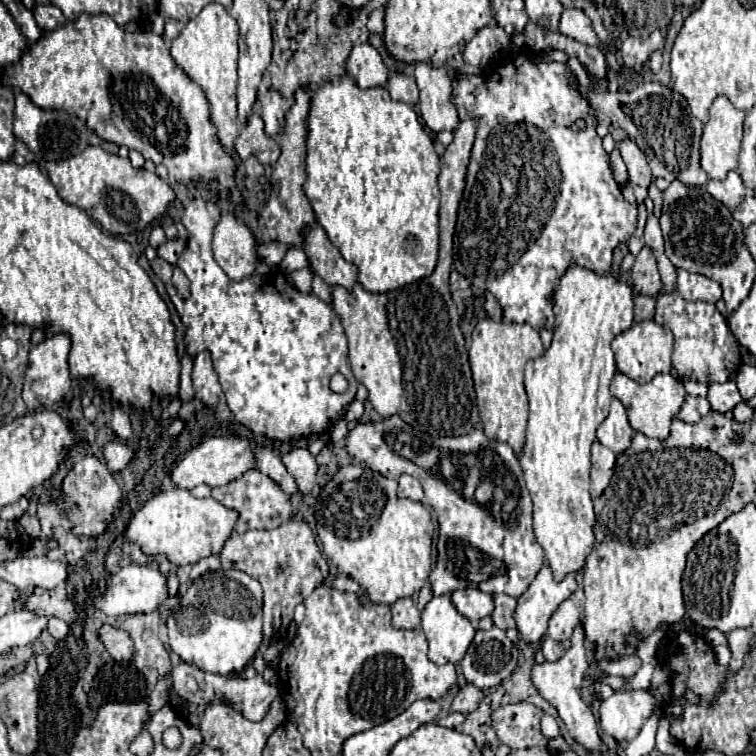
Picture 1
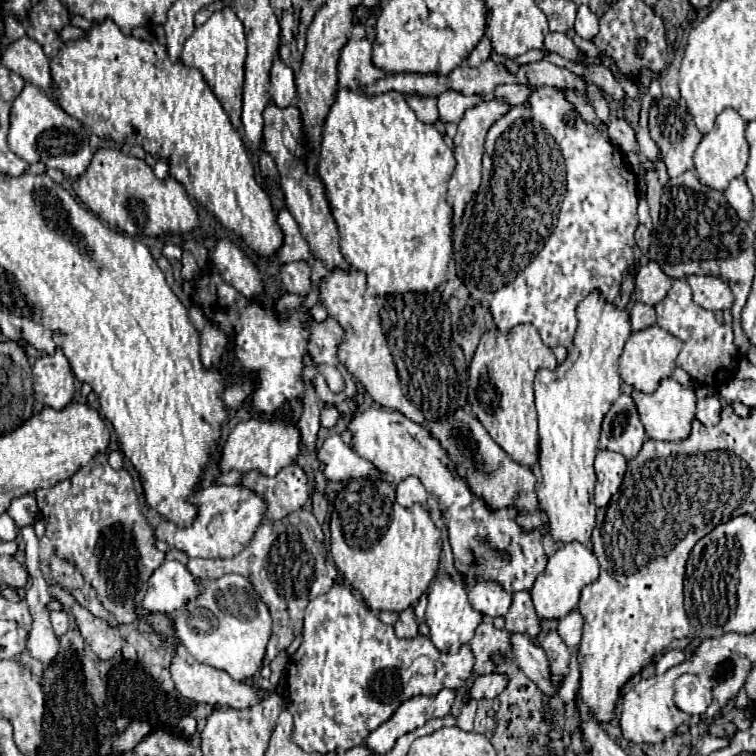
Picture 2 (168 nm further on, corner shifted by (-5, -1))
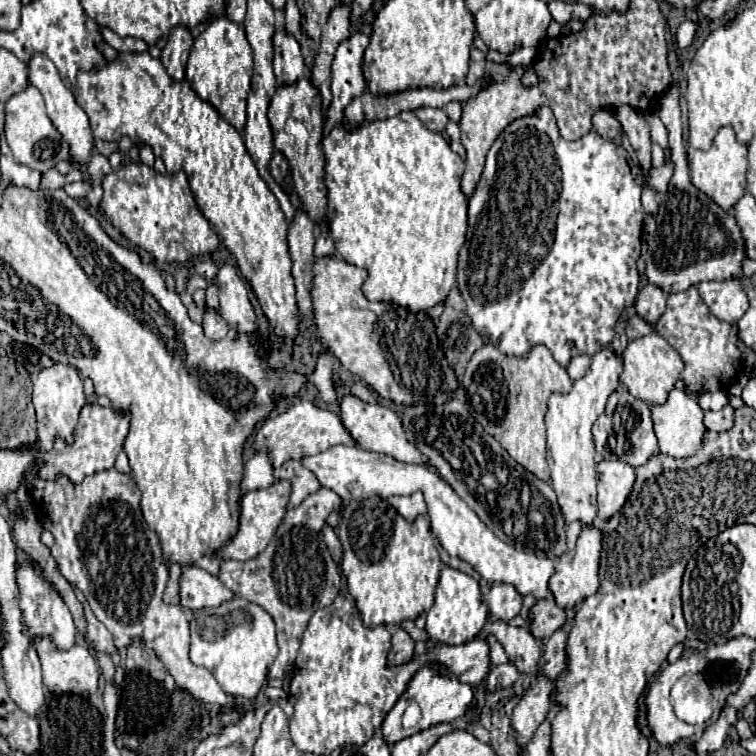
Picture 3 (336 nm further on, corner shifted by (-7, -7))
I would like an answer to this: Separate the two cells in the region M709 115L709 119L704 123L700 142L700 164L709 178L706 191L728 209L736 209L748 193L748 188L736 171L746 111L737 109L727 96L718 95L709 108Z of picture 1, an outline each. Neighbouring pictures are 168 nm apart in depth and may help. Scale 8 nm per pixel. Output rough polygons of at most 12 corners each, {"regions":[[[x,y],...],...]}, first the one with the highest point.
{"regions":[[[718,95],[700,142],[709,179],[737,170],[746,111]],[[738,171],[723,180],[709,179],[706,191],[728,209],[748,193]]]}

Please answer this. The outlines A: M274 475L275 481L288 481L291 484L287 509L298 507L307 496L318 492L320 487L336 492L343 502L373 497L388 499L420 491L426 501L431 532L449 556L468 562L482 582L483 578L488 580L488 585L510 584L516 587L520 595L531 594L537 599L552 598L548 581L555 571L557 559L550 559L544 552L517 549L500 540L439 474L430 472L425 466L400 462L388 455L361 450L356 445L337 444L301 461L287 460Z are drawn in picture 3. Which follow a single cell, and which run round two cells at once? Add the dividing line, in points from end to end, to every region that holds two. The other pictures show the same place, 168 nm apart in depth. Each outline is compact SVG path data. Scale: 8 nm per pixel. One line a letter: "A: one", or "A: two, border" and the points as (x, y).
A: two, border (300, 462), (315, 476), (321, 486)

